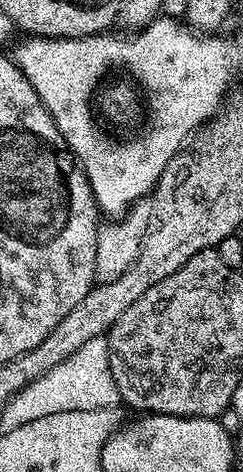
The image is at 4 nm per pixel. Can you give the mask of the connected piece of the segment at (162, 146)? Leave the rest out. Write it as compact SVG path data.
M160 16L156 18L155 21L150 22L148 26L144 26L143 29L138 31L138 33L136 33L134 36L127 37L131 38L114 38L114 36L111 35L111 32L104 32L102 34L90 34L84 38L41 38L35 36L30 40L27 40L31 42L25 43L24 46L20 48L19 54L17 53L17 61L19 63L20 70L22 70L23 74L26 75L26 77L30 80L30 83L33 84L39 98L42 99L47 108L47 111L50 112L51 118L55 121L55 126L57 129L59 129L60 139L62 139L62 141L65 143L65 146L67 142L68 147L66 146L66 149L70 151L72 155L74 155L83 173L86 174L87 182L90 184L91 190L95 194L96 203L104 215L117 214L129 202L135 202L138 200L138 198L146 199L148 195L150 195L151 191L154 190L155 185L159 183L161 172L165 172L165 164L169 164L169 160L173 160L173 156L178 154L180 150L184 149L185 143L188 141L188 139L190 139L192 135L198 131L203 122L205 122L218 109L219 103L217 104L217 102L219 100L219 96L222 94L223 88L227 84L227 42L223 38L215 38L219 36L200 36L198 33L196 33L196 31L192 30L190 26L180 21L180 19Z

